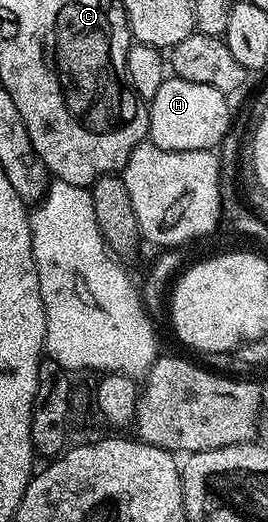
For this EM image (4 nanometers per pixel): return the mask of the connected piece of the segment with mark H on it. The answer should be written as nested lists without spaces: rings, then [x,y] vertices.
[[[166,76],[163,87],[148,102],[148,140],[163,151],[216,150],[231,128],[229,101],[226,94],[207,87],[207,83],[187,83],[182,77]]]

